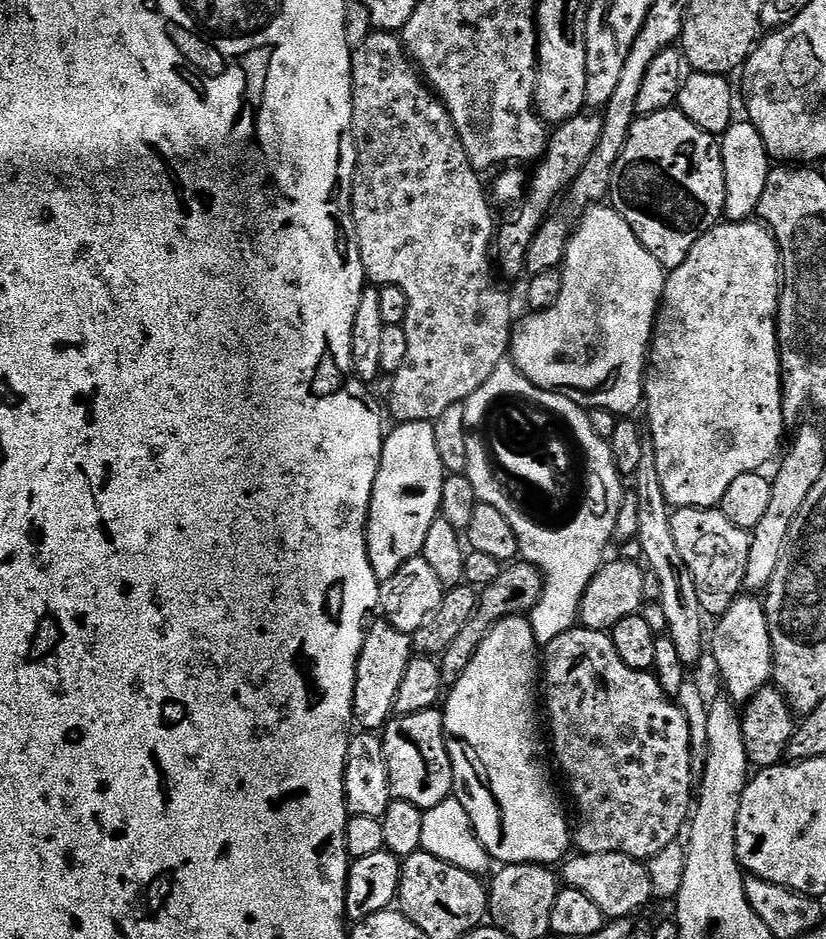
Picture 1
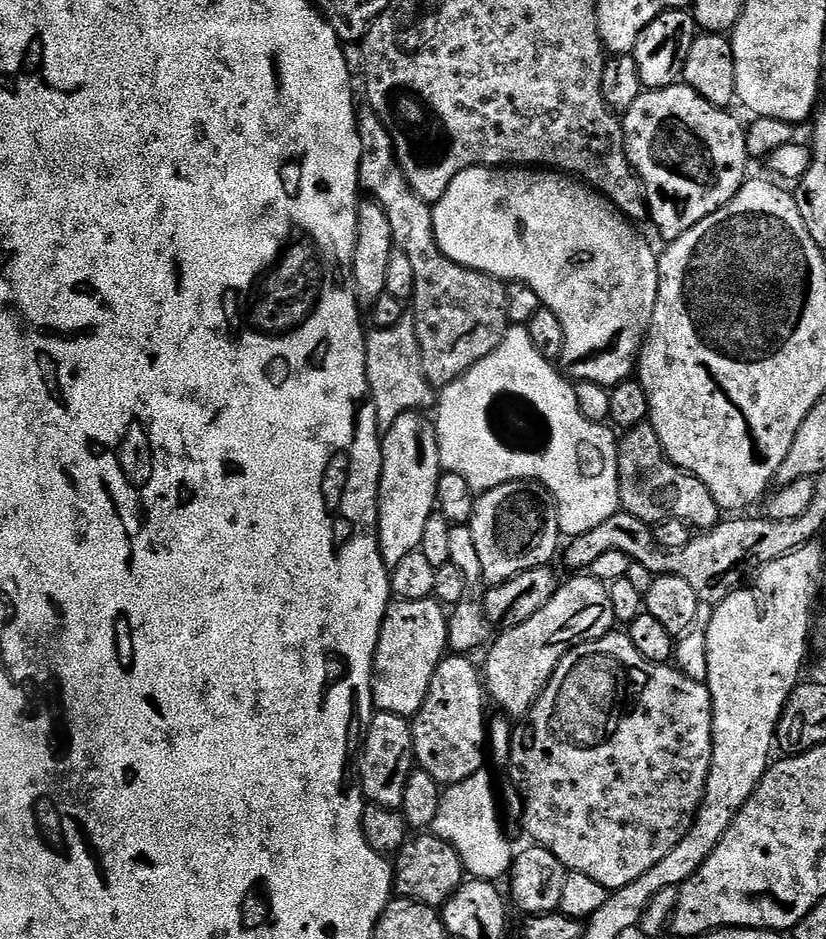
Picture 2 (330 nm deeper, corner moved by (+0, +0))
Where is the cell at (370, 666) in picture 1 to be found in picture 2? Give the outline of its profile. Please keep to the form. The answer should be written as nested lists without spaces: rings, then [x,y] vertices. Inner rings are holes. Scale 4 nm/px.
[[[435,598],[416,601],[393,599],[384,615],[376,654],[372,657],[375,711],[405,718],[415,716],[422,702],[426,702],[434,670],[448,651],[448,617],[444,604]]]

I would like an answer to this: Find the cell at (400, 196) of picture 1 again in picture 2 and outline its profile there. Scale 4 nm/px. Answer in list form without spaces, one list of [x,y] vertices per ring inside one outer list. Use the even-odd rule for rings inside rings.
[[[371,107],[359,109],[359,120],[356,125],[362,142],[362,158],[360,159],[360,186],[365,193],[371,194],[386,210],[386,218],[390,218],[390,234],[393,245],[405,252],[414,266],[413,291],[410,297],[410,314],[416,320],[418,334],[418,350],[422,358],[422,370],[432,387],[443,390],[450,382],[454,382],[466,370],[470,370],[482,358],[486,358],[502,342],[509,328],[506,314],[506,287],[497,277],[488,276],[485,272],[475,272],[473,268],[462,266],[440,253],[440,247],[434,234],[432,221],[432,205],[427,204],[412,192],[408,179],[396,161],[396,150],[392,147],[392,135],[386,126],[375,116]]]

